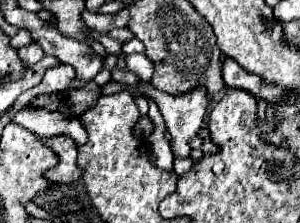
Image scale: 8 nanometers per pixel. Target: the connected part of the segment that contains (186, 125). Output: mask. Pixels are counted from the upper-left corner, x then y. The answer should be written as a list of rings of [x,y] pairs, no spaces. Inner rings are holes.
[[[110,81],[106,86],[101,87],[100,91],[102,95],[111,95],[120,91],[126,90],[133,94],[135,90],[141,90],[145,96],[151,96],[155,98],[165,122],[167,122],[167,130],[171,134],[171,146],[173,146],[173,154],[177,158],[187,158],[191,148],[187,146],[189,140],[197,134],[197,130],[201,128],[201,122],[203,122],[203,116],[207,112],[207,106],[209,106],[209,98],[207,98],[207,90],[199,88],[199,90],[191,90],[191,94],[179,94],[179,96],[171,96],[171,94],[163,94],[161,90],[155,90],[155,86],[151,86],[151,83],[141,82],[137,84],[135,88],[119,84],[118,82]]]

